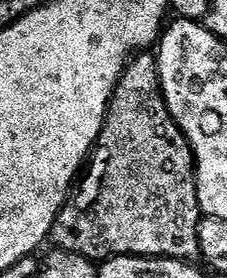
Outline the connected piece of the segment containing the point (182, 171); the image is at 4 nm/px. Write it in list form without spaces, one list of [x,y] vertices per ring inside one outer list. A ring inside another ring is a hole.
[[[140,54],[124,69],[124,75],[120,78],[120,85],[112,94],[112,103],[108,105],[108,119],[104,121],[104,129],[101,130],[96,140],[96,147],[90,157],[90,163],[83,173],[82,179],[75,185],[74,191],[69,195],[67,204],[58,214],[58,218],[52,227],[51,243],[59,251],[82,254],[93,262],[103,262],[112,256],[164,256],[168,260],[195,261],[200,253],[200,222],[202,213],[198,202],[198,190],[196,189],[196,155],[192,152],[188,139],[178,125],[176,119],[170,114],[170,110],[164,101],[164,90],[160,85],[160,66],[155,55]]]

